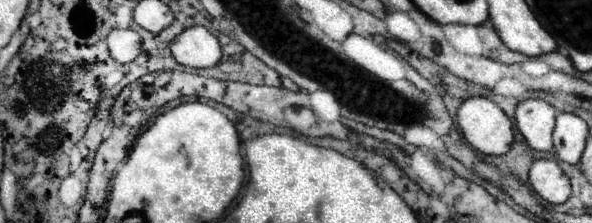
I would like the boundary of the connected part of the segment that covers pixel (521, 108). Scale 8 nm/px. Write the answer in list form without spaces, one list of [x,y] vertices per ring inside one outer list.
[[[527,99],[517,104],[517,110],[515,110],[517,128],[533,150],[539,150],[539,152],[553,150],[551,132],[555,126],[555,116],[557,116],[557,110],[545,100]]]

